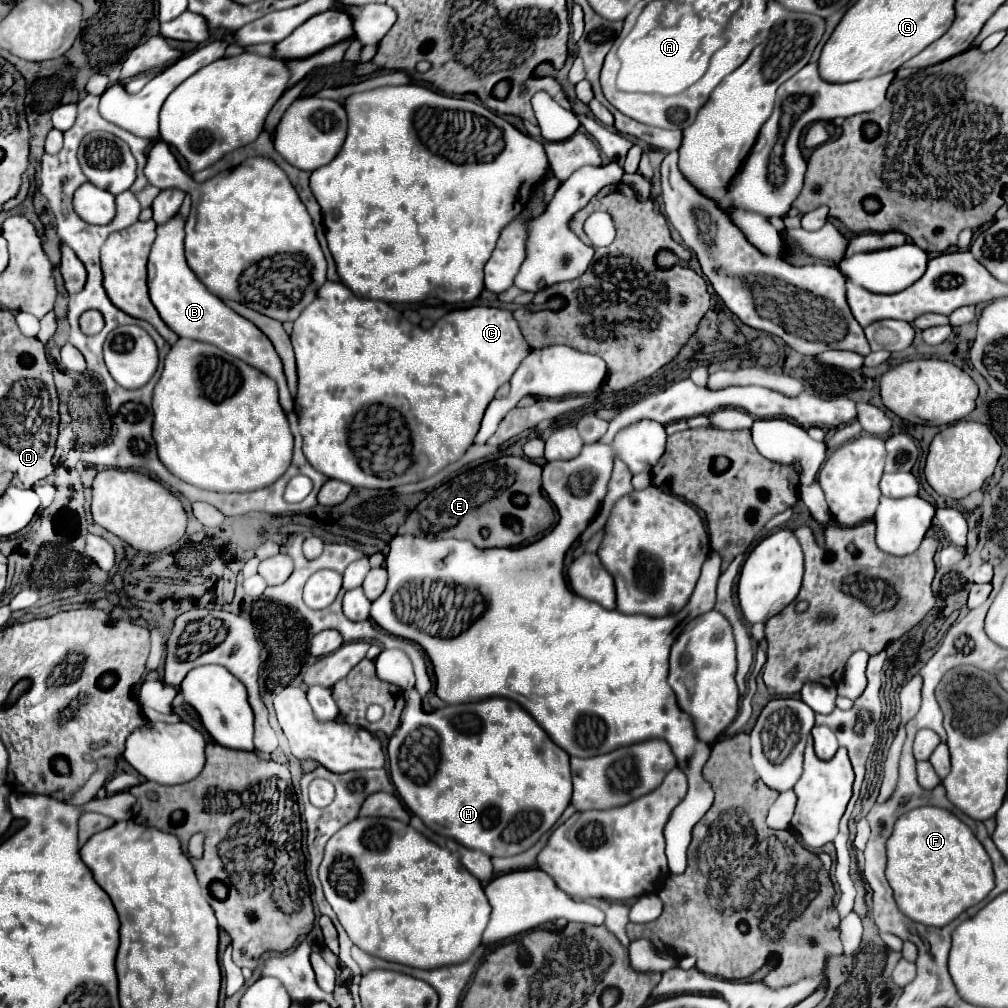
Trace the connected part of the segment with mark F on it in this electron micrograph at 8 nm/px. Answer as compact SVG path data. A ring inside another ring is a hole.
M920 806L916 810L902 814L896 820L892 836L886 842L886 858L888 858L886 878L894 890L894 898L900 912L924 926L936 926L936 928L946 926L948 922L958 918L966 908L984 900L988 892L994 888L992 862L986 850L976 840L972 830L960 818L956 818L952 812L944 808Z

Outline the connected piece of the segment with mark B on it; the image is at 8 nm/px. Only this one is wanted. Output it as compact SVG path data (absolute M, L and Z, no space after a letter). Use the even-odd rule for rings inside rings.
M174 214L164 226L156 228L156 240L152 244L152 252L148 258L148 288L150 298L160 312L162 320L184 338L200 340L222 348L224 352L248 362L252 368L258 368L278 384L280 406L286 414L294 412L294 402L290 390L286 386L286 376L282 370L282 360L274 350L270 338L250 320L236 314L230 306L226 306L218 296L214 296L186 264L184 258L184 220L180 214Z

